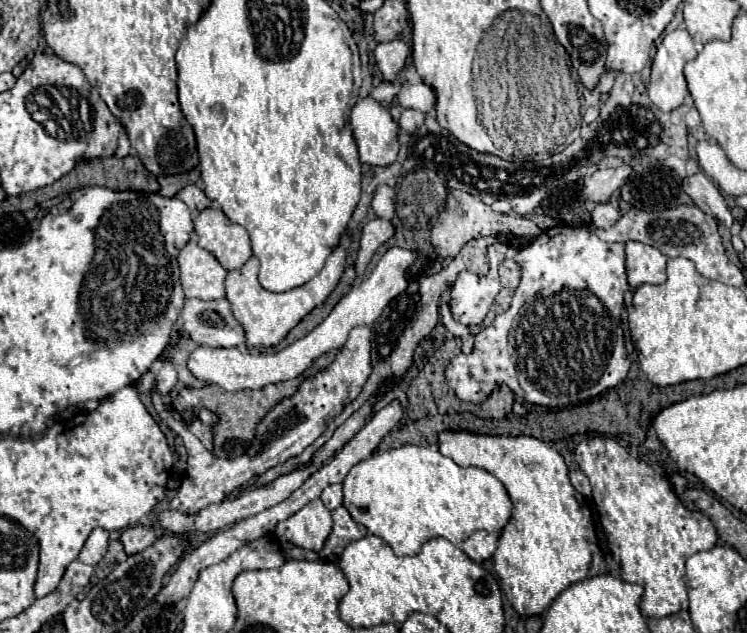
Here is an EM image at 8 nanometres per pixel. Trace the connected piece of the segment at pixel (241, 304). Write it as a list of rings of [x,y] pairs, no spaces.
[[[337,245],[333,249],[333,253],[329,255],[325,267],[317,273],[317,277],[313,277],[311,281],[307,281],[301,287],[283,291],[283,293],[271,293],[259,285],[259,281],[257,281],[259,261],[255,257],[251,257],[241,269],[231,271],[225,279],[227,299],[231,303],[231,311],[233,311],[235,319],[245,327],[247,345],[253,345],[253,347],[277,345],[311,309],[321,305],[331,295],[331,291],[335,289],[335,285],[343,273],[343,267],[345,267],[345,249],[341,245]]]

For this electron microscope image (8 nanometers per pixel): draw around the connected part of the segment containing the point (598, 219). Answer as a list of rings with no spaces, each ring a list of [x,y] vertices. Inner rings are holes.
[[[599,203],[595,205],[595,209],[591,211],[591,223],[595,227],[601,227],[601,229],[609,229],[617,219],[619,219],[621,211],[609,203]]]

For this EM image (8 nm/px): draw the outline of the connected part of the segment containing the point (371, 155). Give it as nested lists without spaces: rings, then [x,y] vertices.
[[[371,97],[361,99],[351,111],[349,125],[361,163],[387,167],[397,159],[399,127],[381,103]]]

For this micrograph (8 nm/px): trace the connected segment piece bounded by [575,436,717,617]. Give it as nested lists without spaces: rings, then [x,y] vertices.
[[[596,436],[583,439],[575,447],[575,461],[593,485],[593,503],[597,507],[603,531],[609,541],[610,553],[621,565],[621,579],[627,583],[639,583],[645,589],[639,603],[641,613],[645,617],[667,617],[687,609],[689,599],[685,587],[685,561],[699,551],[715,547],[717,533],[713,523],[705,515],[697,511],[691,513],[691,510],[683,507],[675,497],[667,475],[659,473],[645,461],[633,459],[614,437]]]

